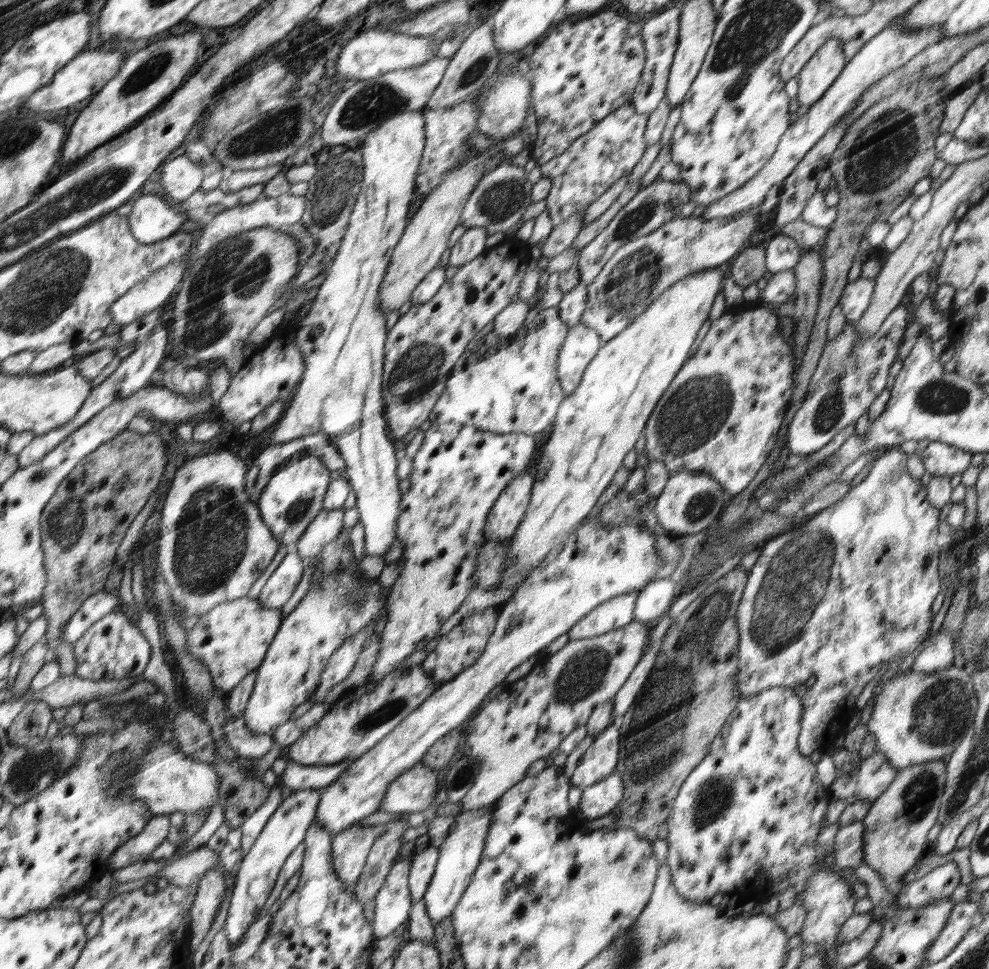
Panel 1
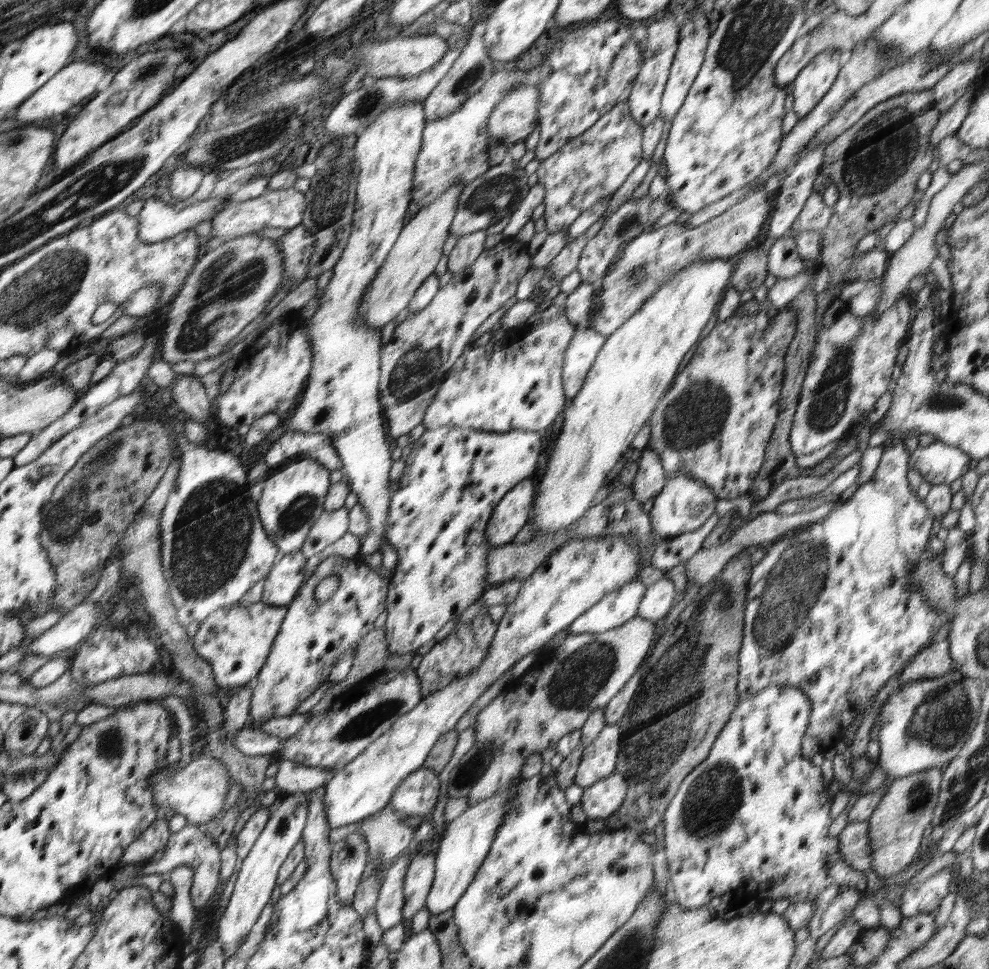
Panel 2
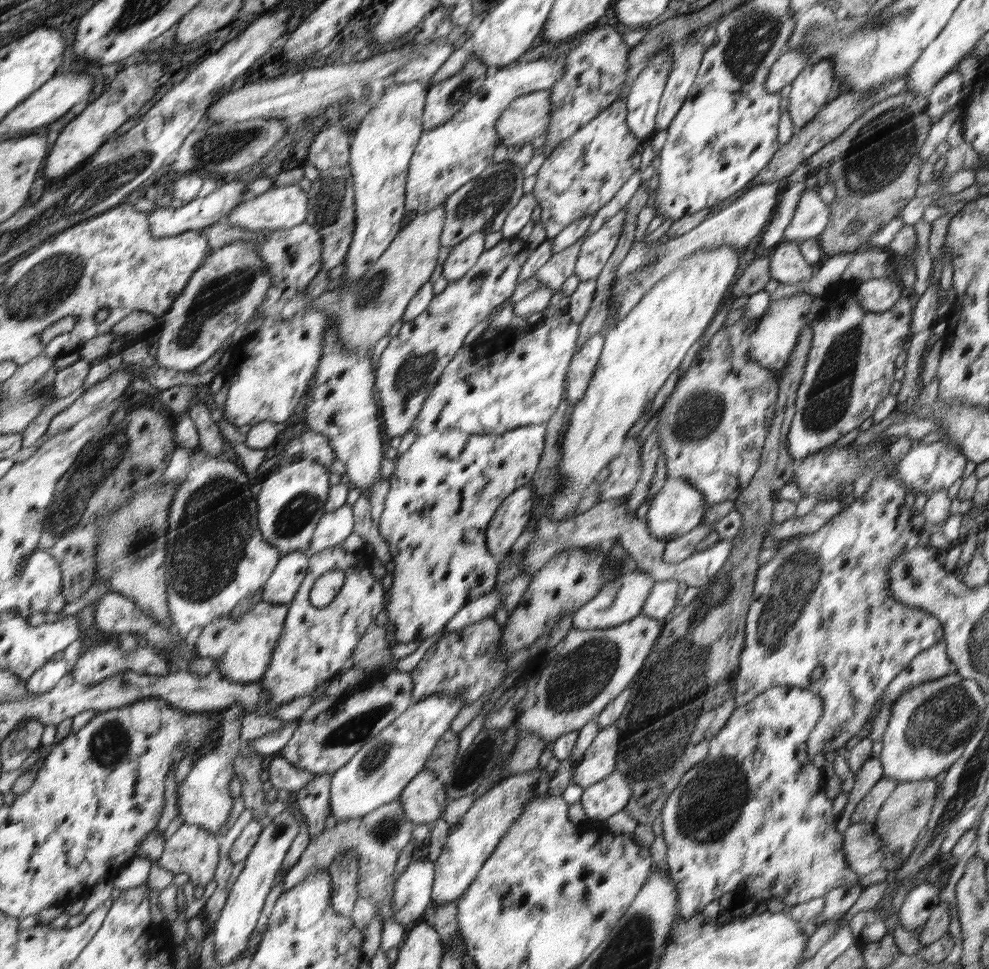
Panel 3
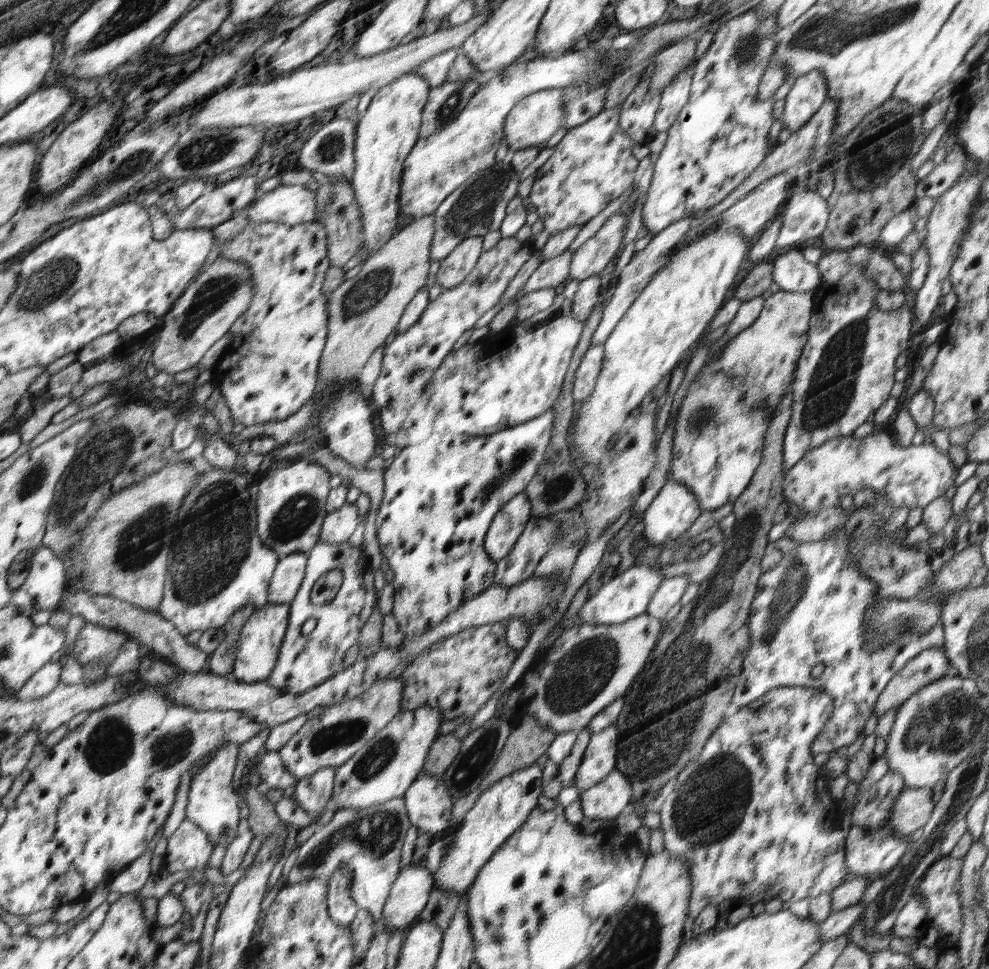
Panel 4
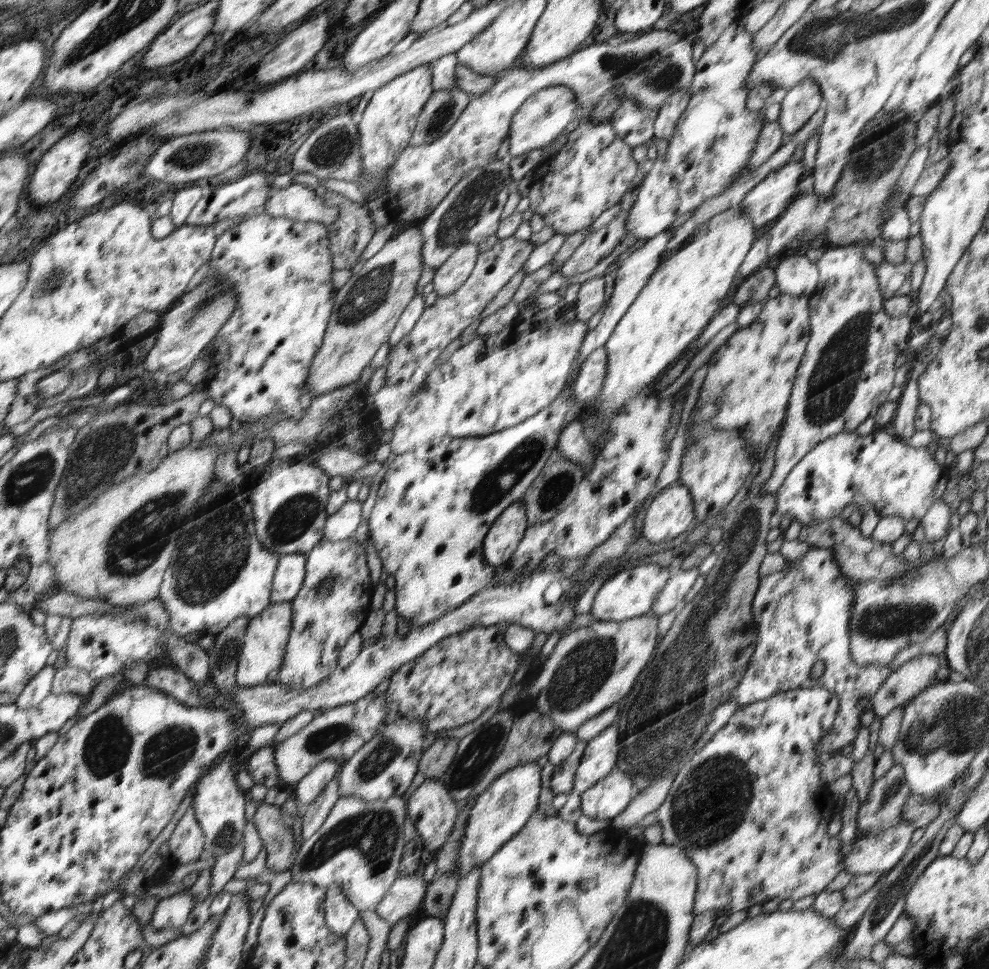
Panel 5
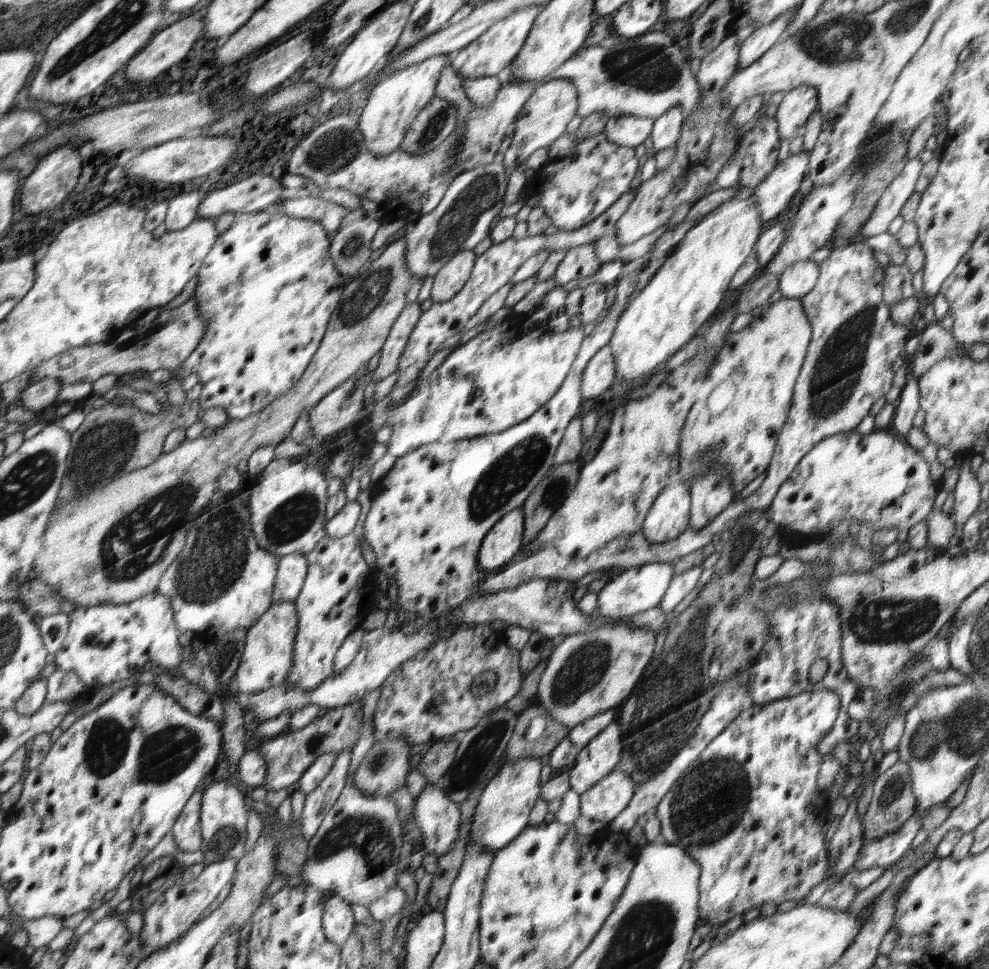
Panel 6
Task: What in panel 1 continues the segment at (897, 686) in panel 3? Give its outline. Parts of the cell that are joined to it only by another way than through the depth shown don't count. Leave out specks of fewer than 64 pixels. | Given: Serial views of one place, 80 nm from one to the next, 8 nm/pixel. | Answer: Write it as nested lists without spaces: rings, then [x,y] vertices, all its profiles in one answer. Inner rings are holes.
[[[948,631],[938,633],[936,638],[922,649],[922,652],[916,657],[911,670],[918,672],[940,672],[953,665],[954,654],[954,636]]]

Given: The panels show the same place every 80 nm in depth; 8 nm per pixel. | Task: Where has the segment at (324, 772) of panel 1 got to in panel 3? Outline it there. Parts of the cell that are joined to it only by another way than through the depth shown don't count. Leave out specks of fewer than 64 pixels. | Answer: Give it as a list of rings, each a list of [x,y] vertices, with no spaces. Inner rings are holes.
[[[274,756],[270,760],[267,768],[268,779],[274,789],[277,789],[282,795],[292,796],[310,784],[310,780],[314,780],[314,774],[310,771],[298,769],[281,756]]]

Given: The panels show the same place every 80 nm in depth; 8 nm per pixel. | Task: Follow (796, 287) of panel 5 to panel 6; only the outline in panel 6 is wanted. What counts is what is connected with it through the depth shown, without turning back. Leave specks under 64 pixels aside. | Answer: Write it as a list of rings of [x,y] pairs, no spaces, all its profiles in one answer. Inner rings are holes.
[[[811,259],[798,262],[790,265],[790,268],[779,277],[781,288],[778,290],[782,293],[782,297],[801,299],[813,290],[818,277],[818,263]]]

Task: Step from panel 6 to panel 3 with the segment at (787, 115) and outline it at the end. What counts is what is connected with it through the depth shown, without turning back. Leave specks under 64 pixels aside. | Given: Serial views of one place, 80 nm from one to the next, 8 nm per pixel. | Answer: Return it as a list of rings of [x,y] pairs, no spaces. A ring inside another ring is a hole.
[[[828,59],[813,62],[792,81],[788,112],[795,130],[806,126],[823,108],[835,84],[833,67],[834,63]]]

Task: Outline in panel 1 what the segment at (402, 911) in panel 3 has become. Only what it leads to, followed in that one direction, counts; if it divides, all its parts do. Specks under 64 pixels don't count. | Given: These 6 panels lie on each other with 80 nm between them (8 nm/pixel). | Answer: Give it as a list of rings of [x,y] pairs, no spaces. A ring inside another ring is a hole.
[[[430,844],[422,854],[414,856],[410,865],[408,881],[412,905],[414,902],[423,900],[432,880],[439,854],[440,848]]]

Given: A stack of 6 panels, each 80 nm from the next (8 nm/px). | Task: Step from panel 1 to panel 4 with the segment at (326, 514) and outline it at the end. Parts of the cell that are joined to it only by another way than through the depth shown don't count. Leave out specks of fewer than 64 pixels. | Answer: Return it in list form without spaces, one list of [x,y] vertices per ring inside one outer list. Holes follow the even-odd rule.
[[[346,503],[340,509],[328,513],[321,526],[319,541],[328,544],[340,544],[348,541],[358,526],[358,510],[355,504]]]

